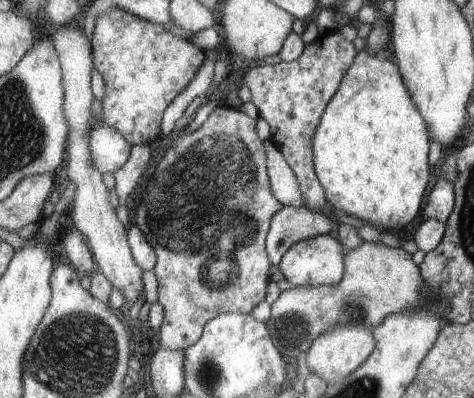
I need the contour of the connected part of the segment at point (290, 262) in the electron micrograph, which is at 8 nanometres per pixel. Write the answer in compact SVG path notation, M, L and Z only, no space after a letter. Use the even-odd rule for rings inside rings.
M319 235L294 244L278 264L280 272L293 287L320 287L336 285L343 280L346 271L345 248L333 236Z

